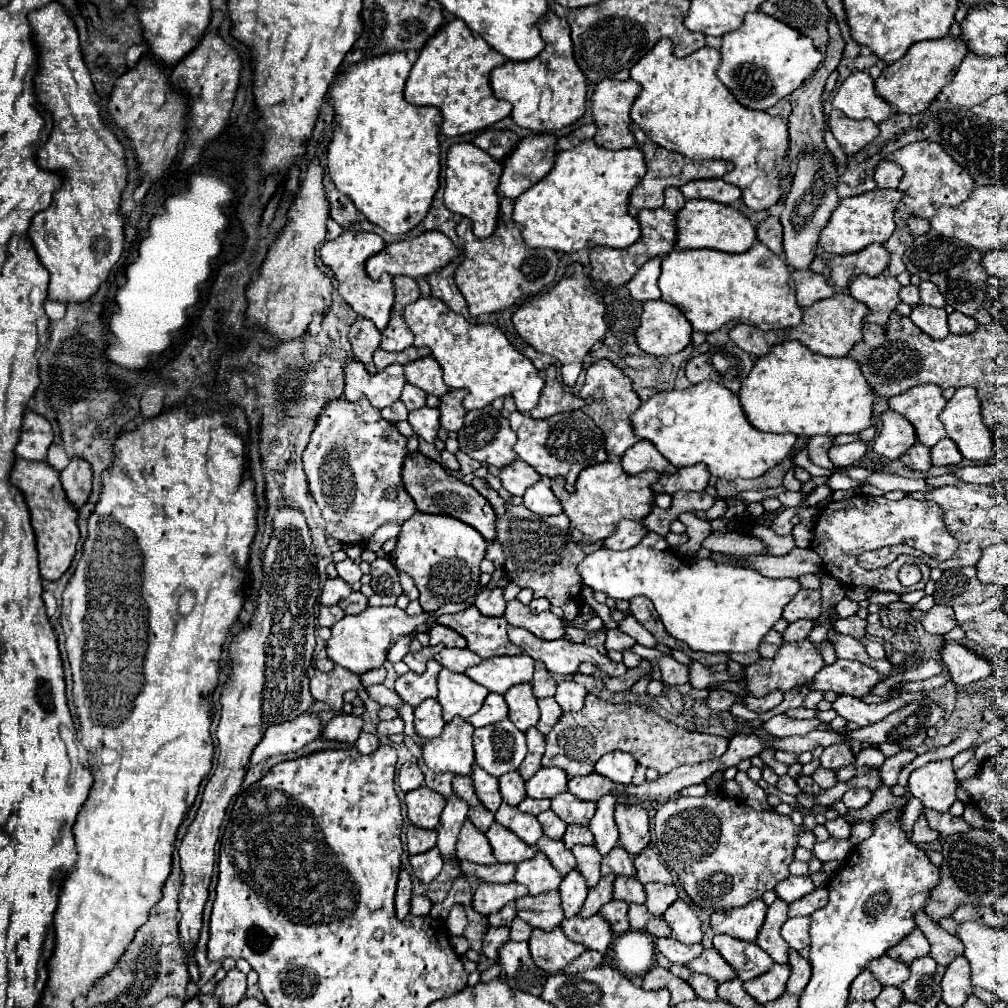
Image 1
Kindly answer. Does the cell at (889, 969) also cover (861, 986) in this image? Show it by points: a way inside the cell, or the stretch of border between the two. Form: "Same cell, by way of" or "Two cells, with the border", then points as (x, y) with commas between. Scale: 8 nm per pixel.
Two cells, with the border (867, 967), (879, 979), (879, 982), (881, 982), (881, 984), (884, 987)

